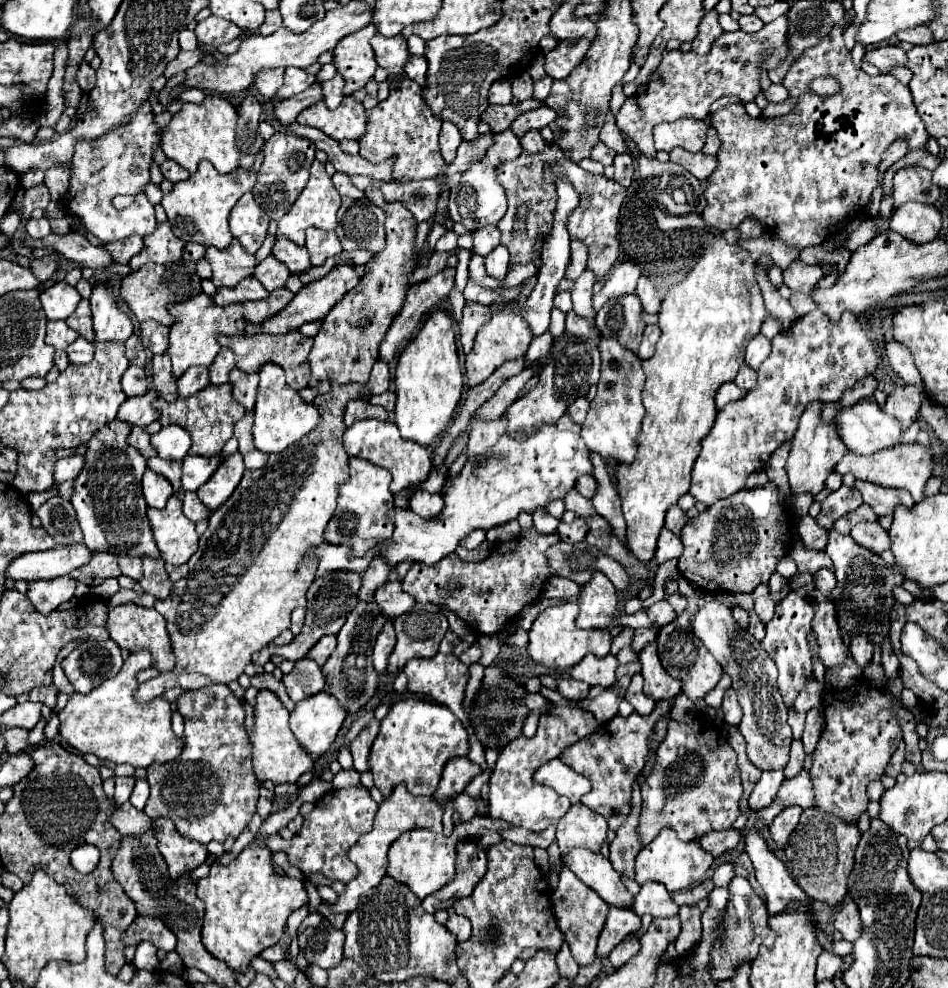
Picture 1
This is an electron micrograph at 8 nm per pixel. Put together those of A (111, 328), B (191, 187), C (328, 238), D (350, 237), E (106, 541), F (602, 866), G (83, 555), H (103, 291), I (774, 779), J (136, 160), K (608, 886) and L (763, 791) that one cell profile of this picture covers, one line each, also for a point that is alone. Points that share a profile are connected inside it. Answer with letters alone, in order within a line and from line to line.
A H
B
C
D
E
F K
G
I L
J

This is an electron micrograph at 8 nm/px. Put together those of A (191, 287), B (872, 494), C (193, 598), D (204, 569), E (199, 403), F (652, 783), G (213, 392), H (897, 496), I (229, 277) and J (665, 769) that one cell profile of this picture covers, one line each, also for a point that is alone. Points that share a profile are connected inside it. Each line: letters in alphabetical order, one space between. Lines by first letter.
A
B H
C D
E G
F J
I

